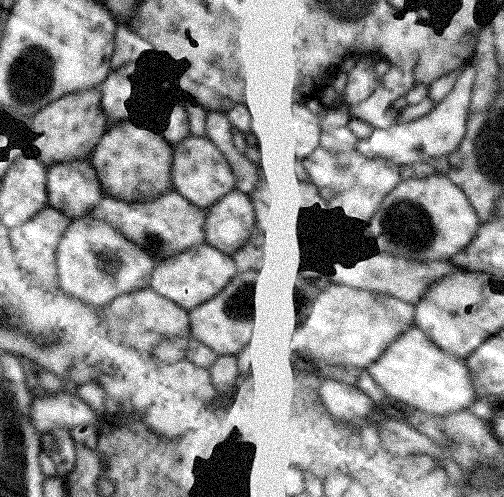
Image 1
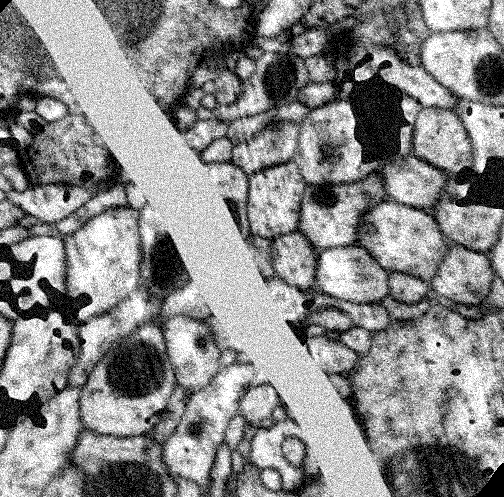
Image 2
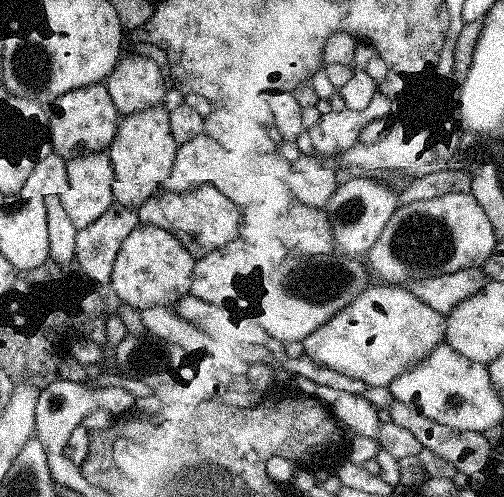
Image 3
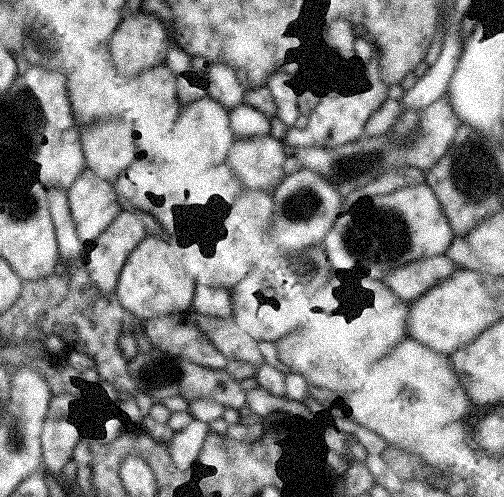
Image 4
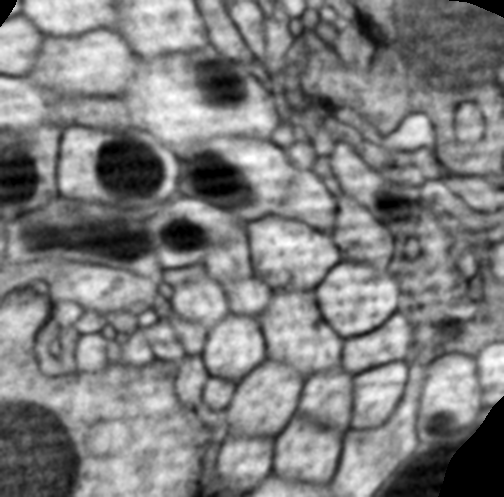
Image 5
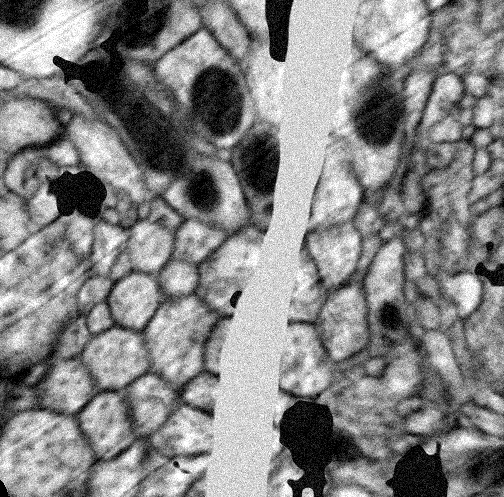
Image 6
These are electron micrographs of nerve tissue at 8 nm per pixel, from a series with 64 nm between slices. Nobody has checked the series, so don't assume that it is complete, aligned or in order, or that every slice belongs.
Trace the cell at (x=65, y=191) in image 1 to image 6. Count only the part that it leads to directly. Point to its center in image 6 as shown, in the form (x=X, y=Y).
(x=145, y=385)

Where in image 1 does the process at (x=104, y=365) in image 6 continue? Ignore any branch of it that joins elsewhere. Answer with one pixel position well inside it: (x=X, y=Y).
(x=133, y=160)

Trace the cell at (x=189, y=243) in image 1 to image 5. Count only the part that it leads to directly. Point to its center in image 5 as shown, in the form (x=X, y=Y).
(x=296, y=332)

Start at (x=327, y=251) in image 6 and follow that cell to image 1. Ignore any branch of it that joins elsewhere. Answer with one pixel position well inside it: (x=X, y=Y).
(x=143, y=318)

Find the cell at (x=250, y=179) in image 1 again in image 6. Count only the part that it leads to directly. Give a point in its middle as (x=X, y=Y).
(x=92, y=291)

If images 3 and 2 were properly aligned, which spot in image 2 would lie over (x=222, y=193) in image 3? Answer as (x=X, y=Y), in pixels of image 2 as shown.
(x=347, y=246)

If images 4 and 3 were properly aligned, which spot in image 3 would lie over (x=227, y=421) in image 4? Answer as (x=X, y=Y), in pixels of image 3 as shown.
(x=228, y=386)

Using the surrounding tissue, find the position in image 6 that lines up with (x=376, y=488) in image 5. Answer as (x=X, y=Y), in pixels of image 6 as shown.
(x=126, y=496)

